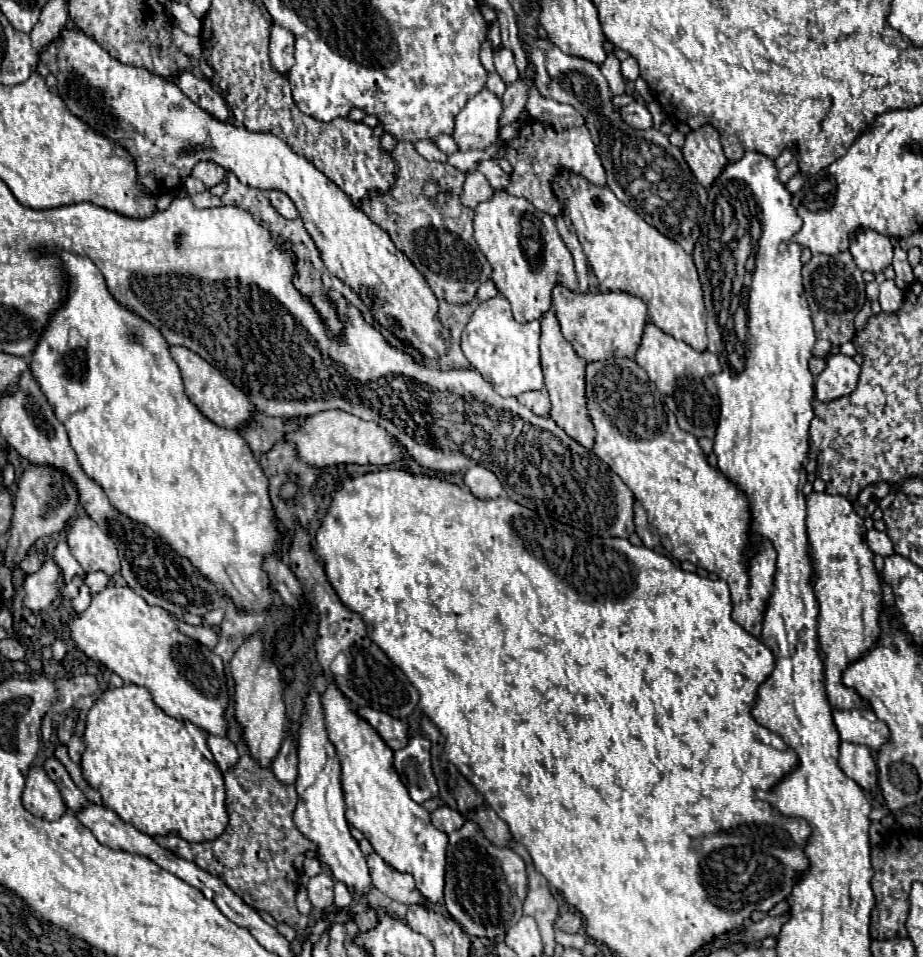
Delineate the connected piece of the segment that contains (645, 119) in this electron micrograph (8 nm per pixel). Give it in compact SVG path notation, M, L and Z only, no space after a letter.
M630 103L622 109L622 119L626 123L630 123L632 127L638 127L638 129L648 129L652 127L652 115L648 111L648 107L644 103Z

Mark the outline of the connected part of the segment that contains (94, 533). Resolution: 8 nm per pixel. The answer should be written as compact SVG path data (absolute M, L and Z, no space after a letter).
M88 515L76 517L68 527L68 545L84 573L104 571L114 575L120 571L120 557L114 541Z

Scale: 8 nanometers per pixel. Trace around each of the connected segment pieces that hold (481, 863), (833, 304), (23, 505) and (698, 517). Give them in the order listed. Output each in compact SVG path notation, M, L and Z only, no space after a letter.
M466 821L462 829L450 833L448 843L448 863L446 863L446 885L444 885L444 903L454 921L472 937L486 937L496 941L504 929L512 927L523 916L523 902L506 885L502 867L490 851L490 841L484 839L474 821Z
M842 251L836 255L812 255L812 259L802 269L802 277L816 331L816 345L812 353L816 357L824 357L834 345L850 341L856 333L854 329L856 307L860 309L866 301L862 271L854 265L850 251Z
M30 465L24 469L18 481L18 491L13 500L12 527L10 527L10 541L6 547L6 565L10 569L20 565L20 559L28 553L36 539L60 533L66 523L78 515L80 501L78 489L72 477L56 467L50 465Z
M612 357L604 361L588 363L586 367L586 407L588 417L594 423L596 439L592 451L610 465L610 469L632 489L634 497L644 505L648 513L648 521L658 529L662 547L668 555L700 565L720 579L724 579L732 593L732 619L740 623L750 635L760 637L762 629L762 611L768 603L774 569L776 569L776 551L772 543L760 543L760 551L752 561L744 561L742 553L750 545L748 529L750 529L750 505L748 499L730 483L718 469L706 463L706 457L698 445L698 439L686 431L682 431L676 421L668 421L664 399L656 385L648 379L646 371L638 367L634 359Z

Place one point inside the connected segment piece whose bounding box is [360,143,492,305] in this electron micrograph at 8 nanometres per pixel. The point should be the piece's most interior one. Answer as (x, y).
(436, 236)

